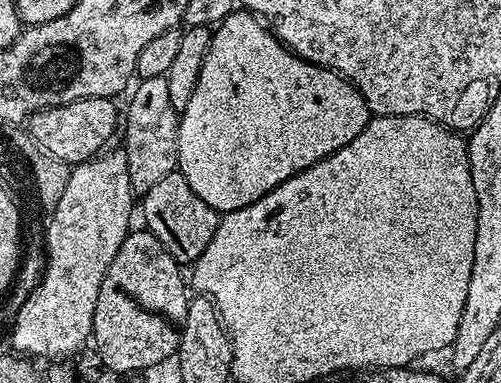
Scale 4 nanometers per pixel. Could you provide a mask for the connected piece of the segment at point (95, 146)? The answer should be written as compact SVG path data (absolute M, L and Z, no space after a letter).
M107 97L78 99L65 105L49 105L47 109L37 109L27 118L26 131L38 144L46 147L50 155L62 159L68 166L88 161L105 148L104 145L118 133L118 113L115 100Z

